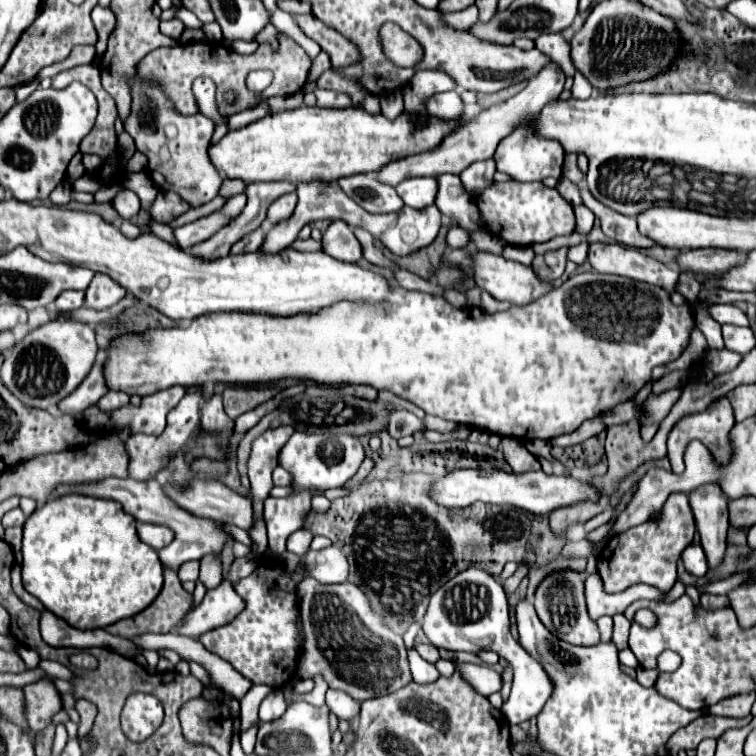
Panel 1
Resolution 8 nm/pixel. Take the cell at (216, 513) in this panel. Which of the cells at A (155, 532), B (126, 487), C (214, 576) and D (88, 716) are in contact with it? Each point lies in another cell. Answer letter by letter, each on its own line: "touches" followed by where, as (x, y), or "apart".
A: apart
B: touches (189, 511)
C: apart
D: apart

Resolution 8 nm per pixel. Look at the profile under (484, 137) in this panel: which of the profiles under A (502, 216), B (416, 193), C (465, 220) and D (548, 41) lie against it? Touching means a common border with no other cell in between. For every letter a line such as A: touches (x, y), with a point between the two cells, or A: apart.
A: apart
B: touches (415, 177)
C: touches (450, 173)
D: touches (559, 67)

